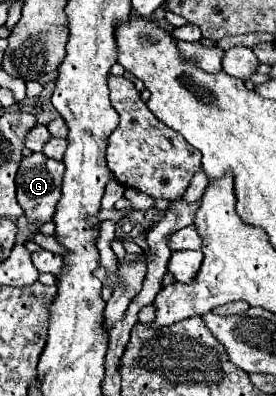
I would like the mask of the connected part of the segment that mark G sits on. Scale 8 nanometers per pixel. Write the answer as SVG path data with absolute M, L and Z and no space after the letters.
M44 153L24 157L16 175L18 203L30 223L42 225L56 213L64 163L48 159Z

